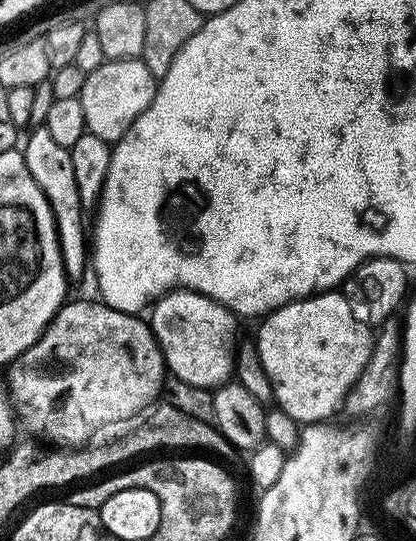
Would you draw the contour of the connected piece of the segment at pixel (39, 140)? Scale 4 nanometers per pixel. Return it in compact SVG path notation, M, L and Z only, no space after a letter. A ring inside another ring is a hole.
M39 124L27 138L27 143L21 146L21 153L33 180L37 180L37 188L45 196L45 200L51 209L51 215L55 217L55 231L59 237L59 251L63 257L63 273L68 279L75 280L83 274L83 269L88 269L88 233L83 232L83 213L85 208L77 192L76 177L73 176L73 160L68 147L57 144L53 136L49 136L47 127Z

